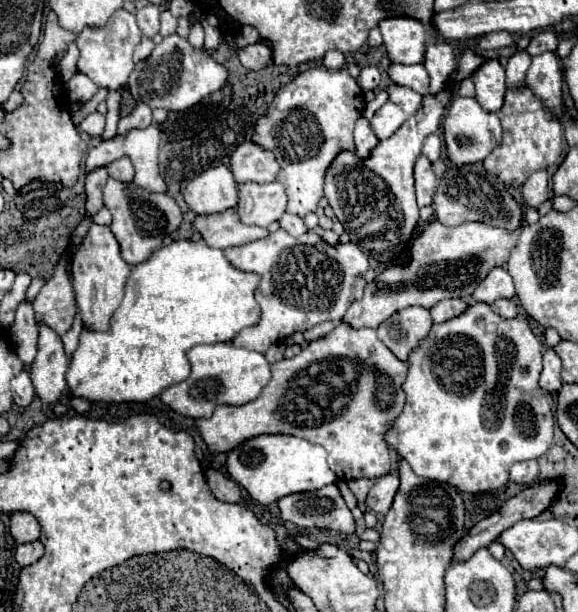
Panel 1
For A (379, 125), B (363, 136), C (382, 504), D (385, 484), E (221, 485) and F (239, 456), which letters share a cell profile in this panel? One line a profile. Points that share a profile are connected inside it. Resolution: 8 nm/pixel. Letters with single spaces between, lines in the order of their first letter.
A
B
C D
E
F

